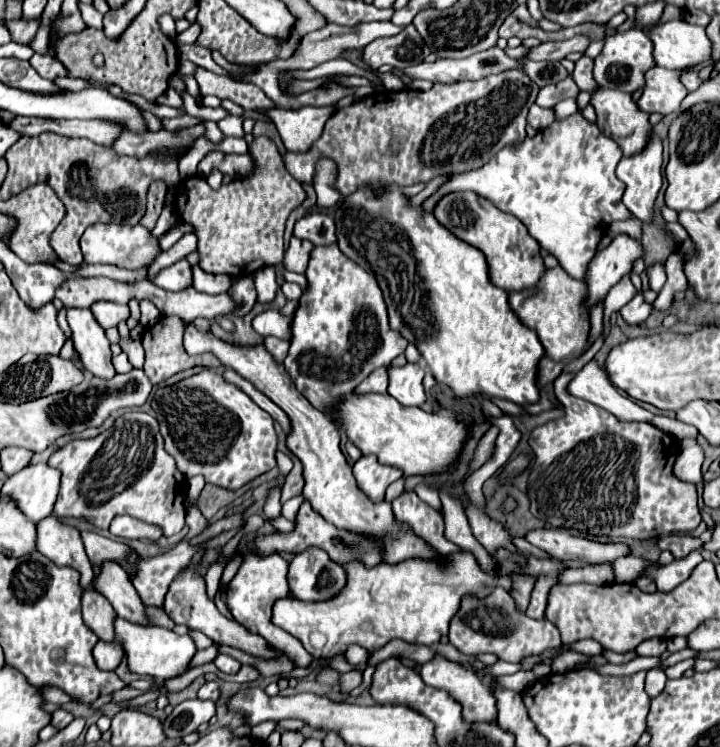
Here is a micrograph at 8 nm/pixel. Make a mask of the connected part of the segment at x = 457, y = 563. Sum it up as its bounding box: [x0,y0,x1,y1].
[272,551,510,659]

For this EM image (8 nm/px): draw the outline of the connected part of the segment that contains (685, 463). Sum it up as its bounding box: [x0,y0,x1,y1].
[674,439,704,483]

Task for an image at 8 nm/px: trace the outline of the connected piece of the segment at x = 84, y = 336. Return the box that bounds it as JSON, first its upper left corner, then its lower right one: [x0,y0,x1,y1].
[68,309,116,379]

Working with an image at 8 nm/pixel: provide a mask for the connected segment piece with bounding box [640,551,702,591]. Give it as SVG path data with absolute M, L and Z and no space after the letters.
M698 551L686 555L684 559L674 559L670 565L662 565L662 567L654 567L648 571L644 569L640 577L652 577L658 583L660 591L670 591L676 585L680 585L684 579L688 579L690 571L702 561L702 555Z

